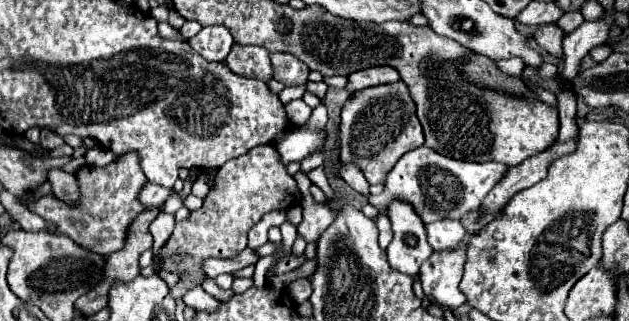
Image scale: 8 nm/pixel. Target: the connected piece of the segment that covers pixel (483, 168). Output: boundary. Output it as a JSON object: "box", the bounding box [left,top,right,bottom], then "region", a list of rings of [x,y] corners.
{"box":[367,146,507,250],"region":[[[427,146],[415,148],[407,152],[399,162],[393,166],[385,180],[385,190],[379,196],[369,194],[367,200],[377,206],[377,228],[379,228],[379,246],[385,250],[391,242],[391,222],[385,214],[385,206],[391,200],[405,200],[415,206],[415,212],[421,216],[423,222],[433,222],[441,218],[453,218],[459,220],[463,214],[467,214],[471,208],[479,208],[483,202],[483,196],[507,174],[507,166],[499,162],[463,162],[447,158]]]}

